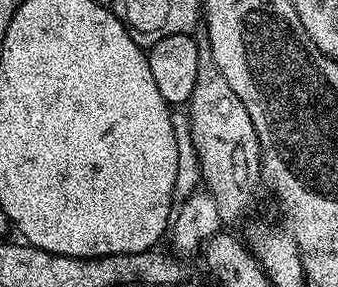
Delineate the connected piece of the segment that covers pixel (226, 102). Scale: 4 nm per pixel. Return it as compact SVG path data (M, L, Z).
M202 44L198 48L198 79L196 80L196 88L192 88L192 96L188 103L190 109L190 142L194 145L194 154L198 157L198 166L202 169L202 178L206 181L205 189L216 200L216 208L220 212L223 223L238 222L246 214L246 209L254 202L254 197L258 194L258 182L263 181L262 177L262 149L260 148L260 140L256 136L256 128L252 124L252 116L248 116L248 108L244 108L244 104L240 100L240 96L236 96L236 92L232 92L232 88L228 86L228 80L224 80L222 73L214 67L214 61L210 55L209 45Z

